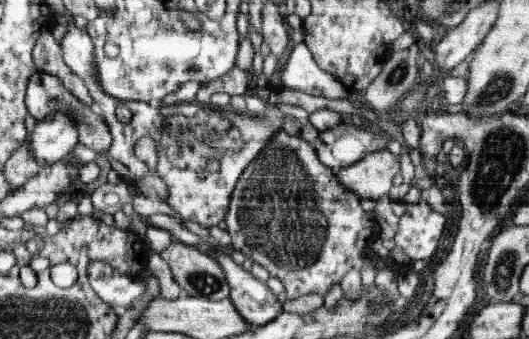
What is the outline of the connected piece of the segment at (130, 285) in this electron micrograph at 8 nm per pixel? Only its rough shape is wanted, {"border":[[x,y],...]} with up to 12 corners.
{"border":[[105,262],[87,268],[106,304],[123,312],[145,293],[139,277]]}

